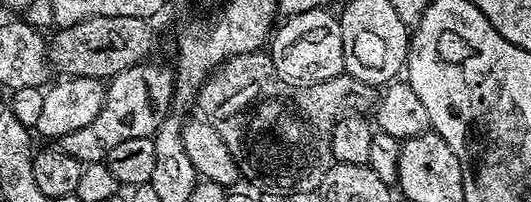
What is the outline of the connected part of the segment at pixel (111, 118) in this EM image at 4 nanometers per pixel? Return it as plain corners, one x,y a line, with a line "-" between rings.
142,62
118,73
108,83
103,108
85,128
67,133
60,139
60,146
84,164
101,162
114,145
127,139
152,137
170,113
169,106
174,97
174,75
161,67

